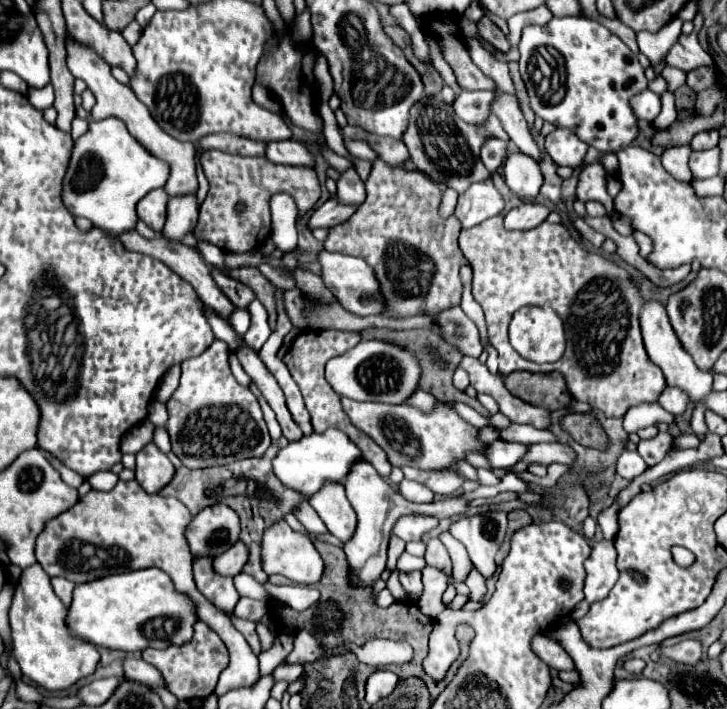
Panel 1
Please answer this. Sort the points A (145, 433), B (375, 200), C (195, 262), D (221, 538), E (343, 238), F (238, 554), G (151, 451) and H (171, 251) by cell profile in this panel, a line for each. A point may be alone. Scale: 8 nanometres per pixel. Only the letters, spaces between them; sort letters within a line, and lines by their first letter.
A
B E
C H
D
F
G

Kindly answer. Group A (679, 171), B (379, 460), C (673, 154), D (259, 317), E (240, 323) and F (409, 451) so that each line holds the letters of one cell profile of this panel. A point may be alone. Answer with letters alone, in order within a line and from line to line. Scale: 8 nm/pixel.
A C
B
D
E
F

